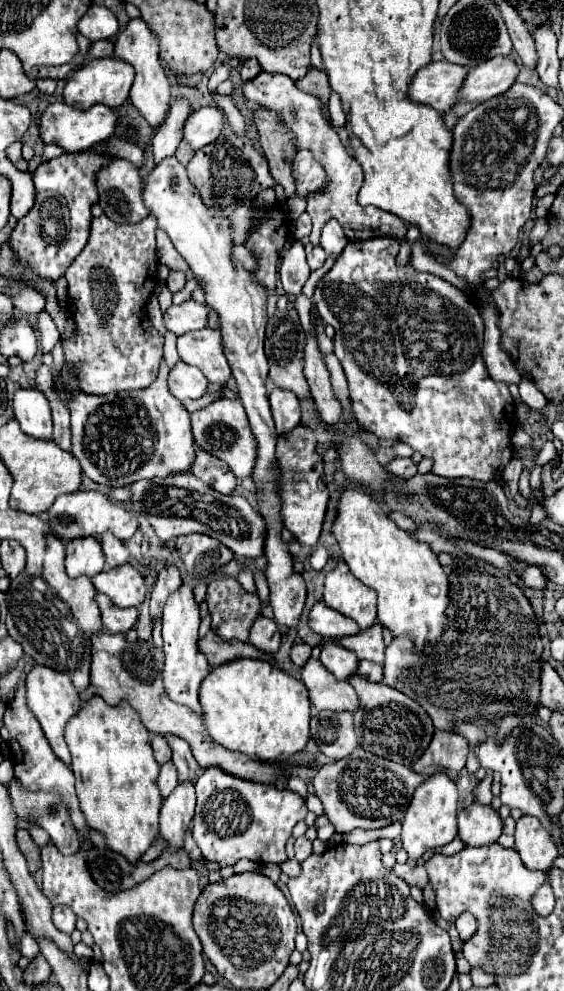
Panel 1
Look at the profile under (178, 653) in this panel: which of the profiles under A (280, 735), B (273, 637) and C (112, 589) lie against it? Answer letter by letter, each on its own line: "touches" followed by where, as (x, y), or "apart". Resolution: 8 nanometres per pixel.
A: touches (198, 694)
B: apart
C: apart

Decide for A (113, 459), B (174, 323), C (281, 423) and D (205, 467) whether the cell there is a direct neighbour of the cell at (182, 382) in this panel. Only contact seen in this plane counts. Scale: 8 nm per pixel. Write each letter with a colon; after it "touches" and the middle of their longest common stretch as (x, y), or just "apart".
A: touches (168, 387)
B: apart
C: apart
D: apart

